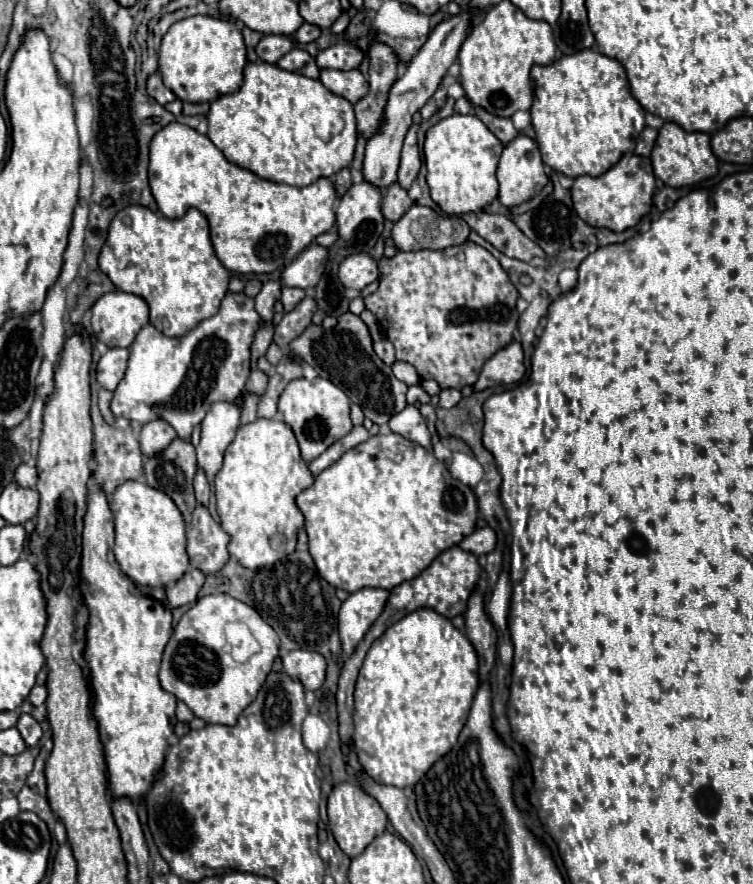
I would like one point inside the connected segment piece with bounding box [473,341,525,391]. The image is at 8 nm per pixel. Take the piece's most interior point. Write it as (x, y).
(506, 367)

